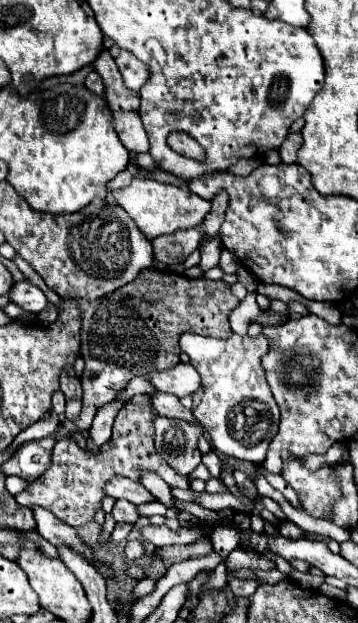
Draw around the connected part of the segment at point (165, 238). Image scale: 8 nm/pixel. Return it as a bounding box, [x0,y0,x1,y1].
[152,223,204,265]

